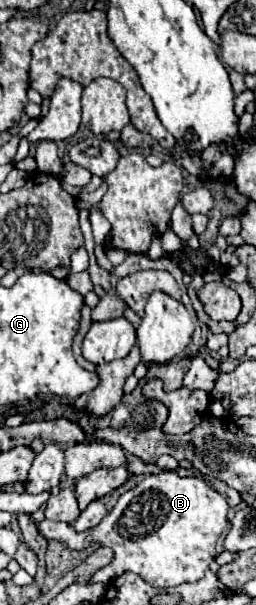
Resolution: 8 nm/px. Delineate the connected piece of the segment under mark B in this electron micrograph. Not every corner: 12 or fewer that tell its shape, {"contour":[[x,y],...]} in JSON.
{"contour":[[146,475],[96,529],[46,539],[116,557],[156,589],[196,583],[216,557],[226,499],[196,477]]}

